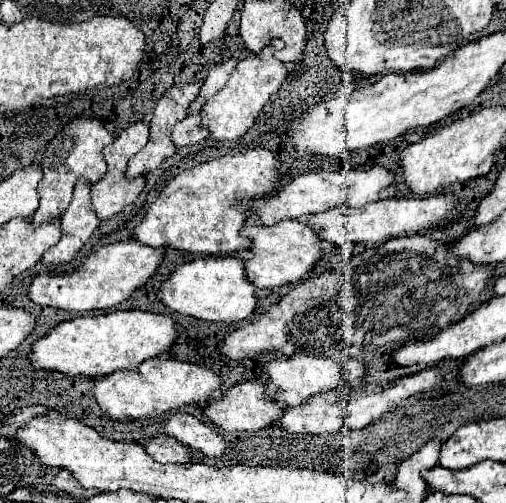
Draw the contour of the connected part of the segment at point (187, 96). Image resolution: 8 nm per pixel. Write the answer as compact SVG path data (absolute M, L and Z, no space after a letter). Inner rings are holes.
M196 82L196 84L180 84L180 86L174 86L174 88L170 88L170 90L156 102L154 116L152 116L152 120L150 120L150 138L148 138L148 144L146 144L134 158L130 158L130 162L128 162L126 176L128 176L130 180L134 180L134 178L138 178L138 176L150 174L150 172L156 170L168 156L172 156L172 154L176 152L176 148L174 148L172 140L170 140L172 126L188 116L188 108L190 108L190 104L194 102L194 98L198 96L200 86L202 86L200 82Z

